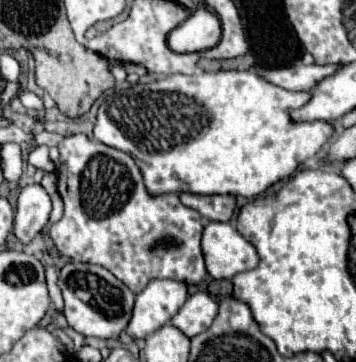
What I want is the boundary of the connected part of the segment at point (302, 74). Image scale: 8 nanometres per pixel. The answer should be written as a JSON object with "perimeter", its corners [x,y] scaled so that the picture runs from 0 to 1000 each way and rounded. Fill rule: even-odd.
{"perimeter":[[[820,180],[725,196],[736,218],[809,251],[871,251],[904,213],[949,196],[955,180]]]}

